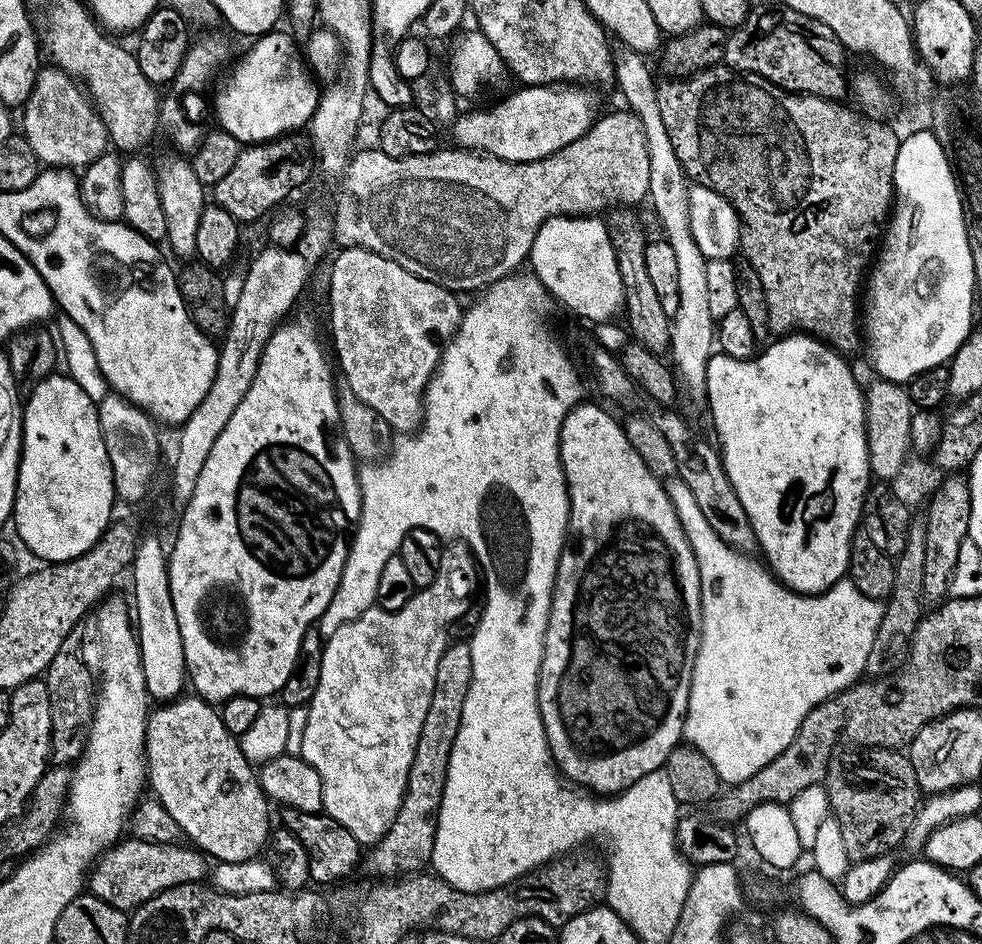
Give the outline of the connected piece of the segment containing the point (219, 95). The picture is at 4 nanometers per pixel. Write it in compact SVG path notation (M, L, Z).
M280 31L253 39L252 49L231 65L232 73L223 77L224 85L216 92L215 123L244 146L295 133L295 128L311 121L320 101L321 85L310 71L301 45L287 31Z

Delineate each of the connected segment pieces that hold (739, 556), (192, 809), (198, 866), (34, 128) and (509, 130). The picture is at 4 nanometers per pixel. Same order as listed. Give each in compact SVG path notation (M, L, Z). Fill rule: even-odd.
M677 483L677 488L673 487L670 495L672 505L676 507L676 513L682 522L684 533L694 550L696 561L700 567L700 640L691 672L683 737L705 755L725 785L735 786L742 781L749 780L762 766L768 765L793 741L794 734L797 733L810 709L816 708L817 705L836 696L837 693L851 688L861 679L860 674L864 674L867 669L868 659L876 641L876 631L884 617L884 604L862 594L862 590L858 590L858 586L848 578L838 581L833 588L828 588L819 594L797 594L785 588L759 559L757 559L758 561L751 560L753 558L751 555L732 548L726 542L722 542L722 538L718 538L714 526L710 526L710 522L706 522L706 514L702 514L702 510L698 510L698 502L694 502L694 494L684 483Z
M189 694L181 695L179 698L173 699L171 702L161 703L159 706L156 706L156 709L149 711L147 713L147 728L144 731L144 754L146 757L146 780L150 785L150 792L152 788L151 795L155 797L155 799L160 801L160 805L167 810L170 814L170 818L174 818L174 822L180 827L181 833L201 853L213 856L213 861L219 862L221 864L237 864L239 860L245 859L246 854L252 854L256 847L259 846L260 843L265 843L266 836L263 836L264 832L264 816L260 812L251 812L250 809L244 808L244 788L248 792L257 791L258 788L258 780L255 775L252 776L247 772L247 768L250 768L250 761L245 758L242 754L242 750L240 749L239 739L235 736L231 736L229 732L226 730L226 726L224 725L224 717L221 715L219 711L216 712L211 703L209 701L201 698L199 695L191 694L192 696L188 696Z
M124 838L108 848L91 865L86 876L86 888L91 895L114 908L131 910L174 886L203 881L203 859L205 857L195 847L184 842L163 844L153 840Z
M55 66L41 67L22 106L24 117L18 124L41 165L65 170L84 170L106 152L110 141L91 96L69 74ZM78 168L78 169L76 169Z
M525 85L486 110L461 113L450 131L459 147L482 151L502 161L540 161L577 141L594 123L587 89L575 85Z

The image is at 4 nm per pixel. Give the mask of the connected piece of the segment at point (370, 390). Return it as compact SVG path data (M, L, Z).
M340 248L337 256L332 260L332 273L328 276L328 320L332 323L332 344L336 347L334 360L338 365L338 372L344 375L343 383L353 394L370 410L374 410L384 421L387 422L389 429L400 431L400 434L408 434L413 430L419 429L422 423L422 413L424 410L424 391L428 389L430 378L436 372L440 364L440 356L444 353L444 346L452 339L456 333L456 327L460 325L462 315L462 304L459 304L457 293L448 291L447 288L438 286L426 278L418 278L410 274L410 270L402 270L398 262L390 262L390 258L382 258L382 254L374 254L365 248Z

